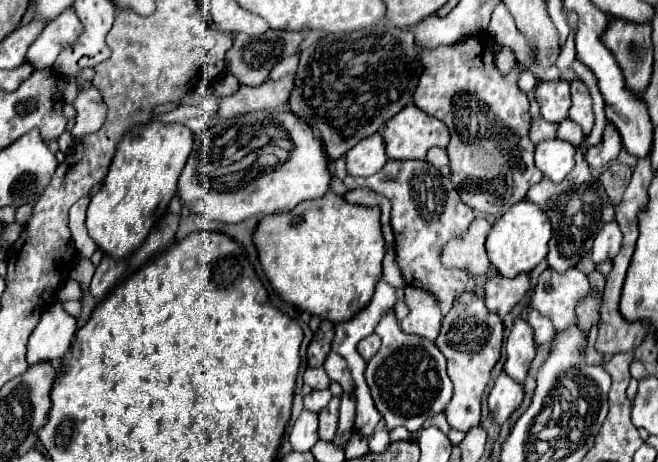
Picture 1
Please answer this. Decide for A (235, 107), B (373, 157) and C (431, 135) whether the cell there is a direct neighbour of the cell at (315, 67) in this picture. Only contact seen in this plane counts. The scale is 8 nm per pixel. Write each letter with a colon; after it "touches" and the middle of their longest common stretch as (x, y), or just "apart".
A: touches (292, 91)
B: touches (361, 140)
C: touches (395, 114)

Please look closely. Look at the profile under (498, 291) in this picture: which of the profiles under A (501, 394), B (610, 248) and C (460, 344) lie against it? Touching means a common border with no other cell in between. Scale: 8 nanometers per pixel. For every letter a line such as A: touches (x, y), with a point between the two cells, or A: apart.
A: apart
B: apart
C: touches (491, 310)

